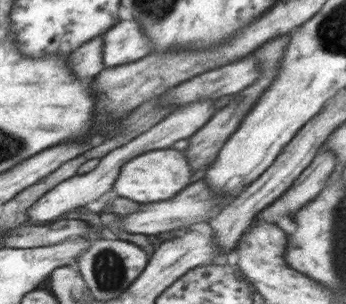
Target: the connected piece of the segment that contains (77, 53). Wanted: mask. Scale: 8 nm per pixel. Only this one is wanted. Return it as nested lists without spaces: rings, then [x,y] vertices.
[[[103,34],[90,40],[86,46],[81,46],[80,50],[76,49],[72,52],[74,60],[68,58],[68,66],[70,70],[80,78],[80,80],[88,80],[94,78],[98,72],[102,72],[103,65]]]

